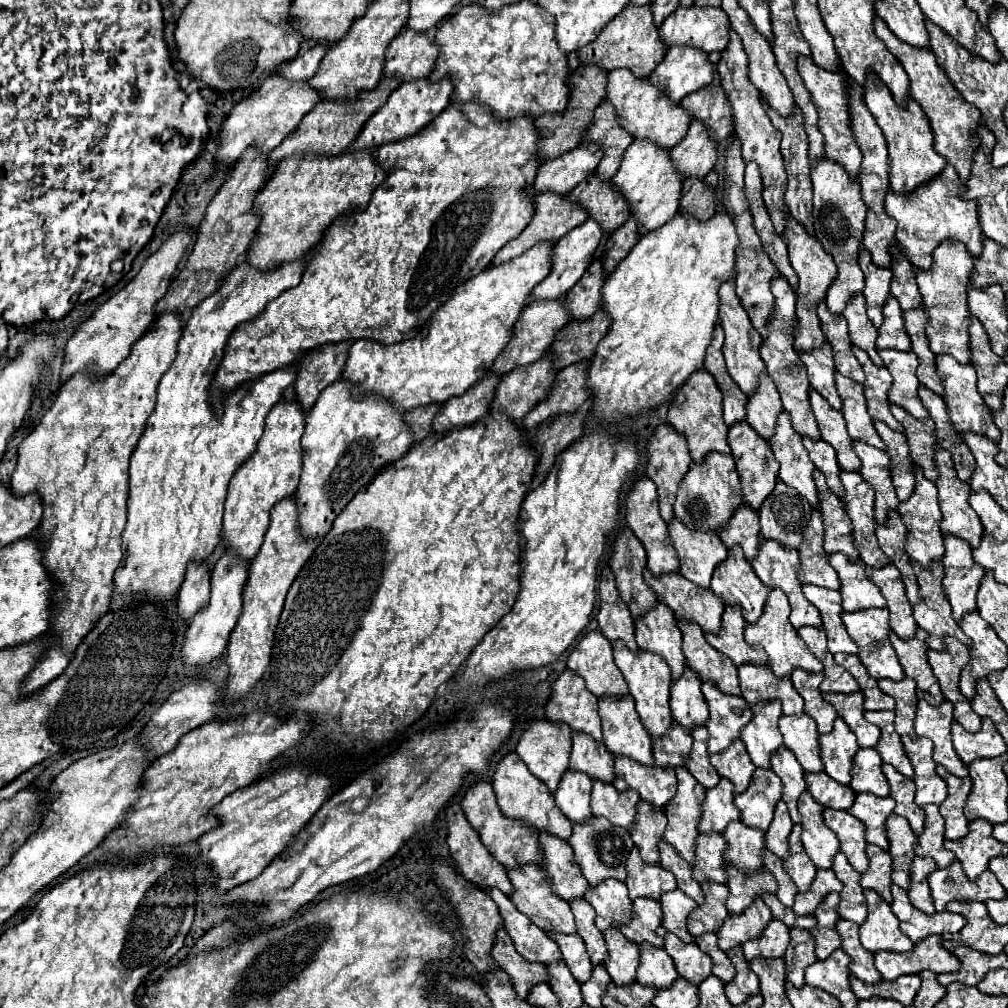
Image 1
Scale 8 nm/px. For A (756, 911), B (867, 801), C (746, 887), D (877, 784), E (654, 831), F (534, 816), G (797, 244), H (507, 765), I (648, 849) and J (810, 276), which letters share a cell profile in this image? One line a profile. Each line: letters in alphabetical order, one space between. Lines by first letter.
A
B
C
D
E I
F H
G J

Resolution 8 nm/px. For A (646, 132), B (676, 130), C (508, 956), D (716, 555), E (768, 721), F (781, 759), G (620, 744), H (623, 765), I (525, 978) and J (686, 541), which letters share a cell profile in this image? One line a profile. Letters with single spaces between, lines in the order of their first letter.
A B
C I
D J
E
F
G
H

